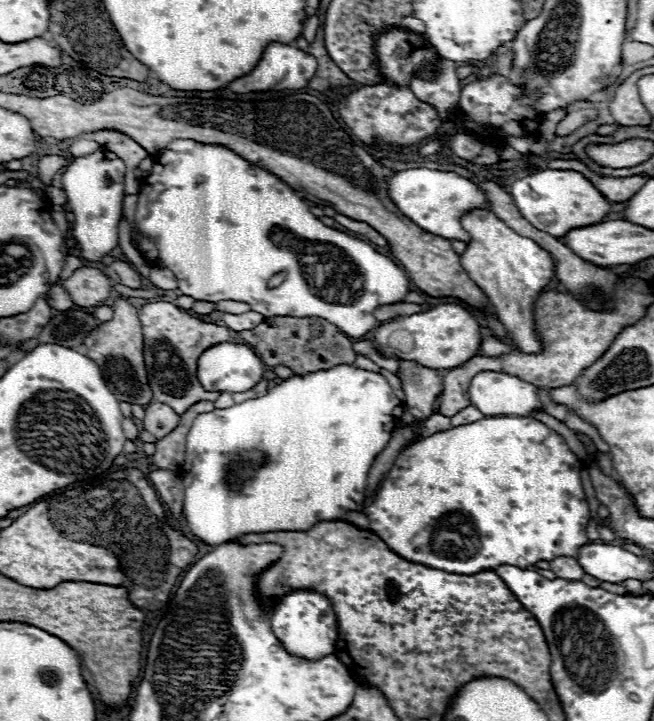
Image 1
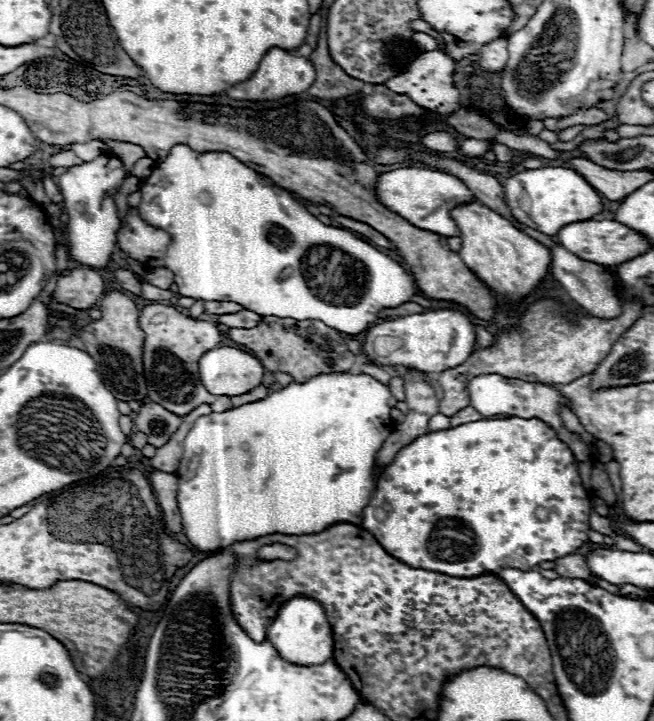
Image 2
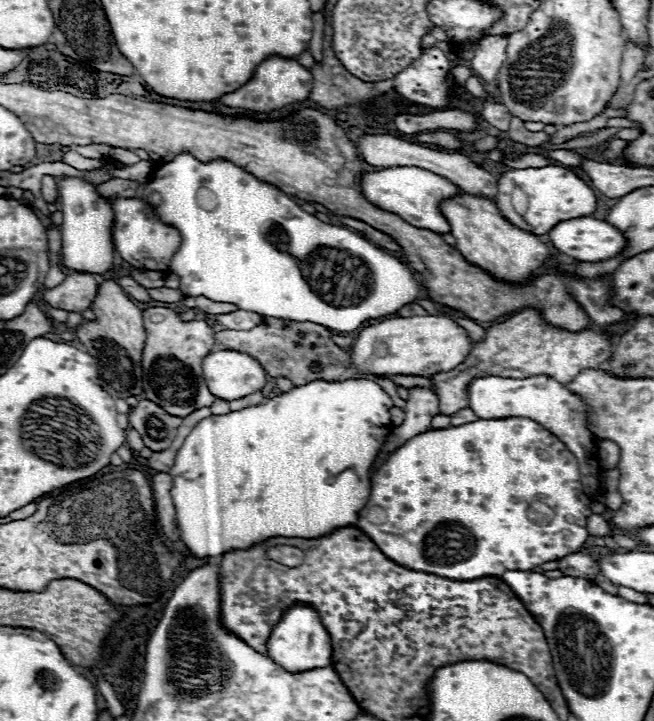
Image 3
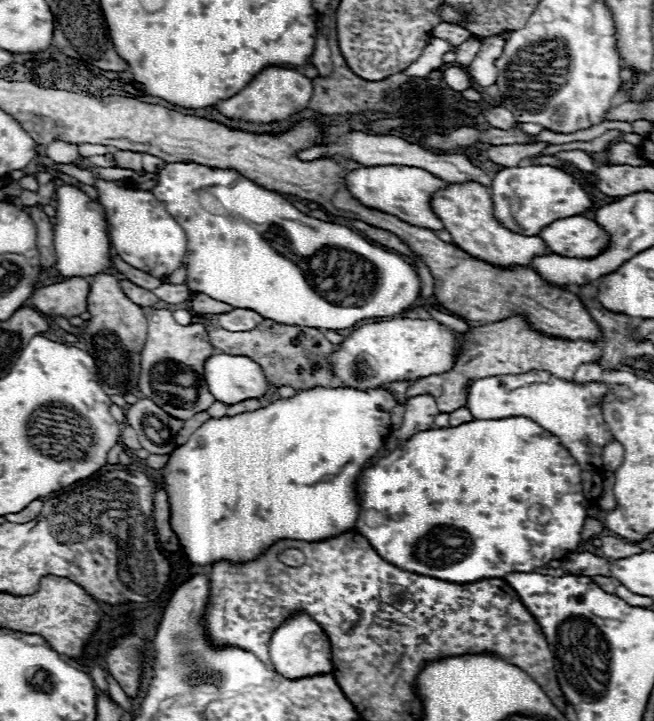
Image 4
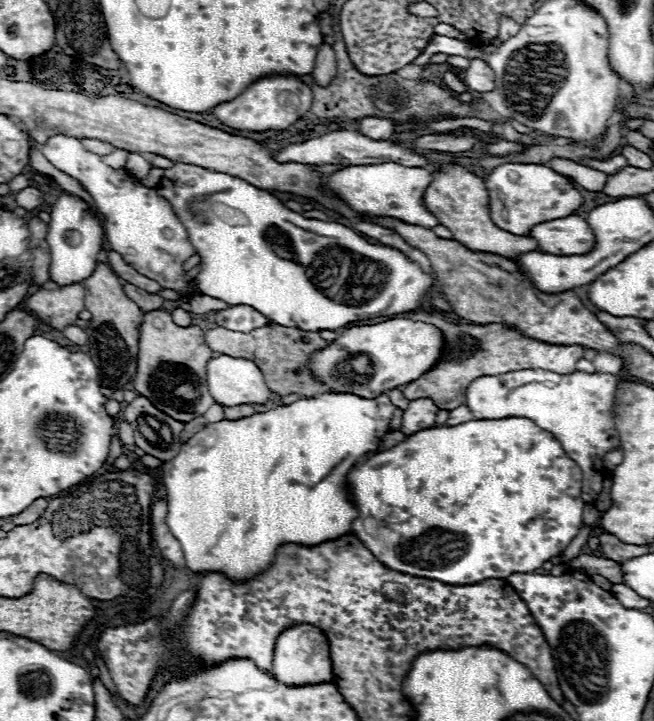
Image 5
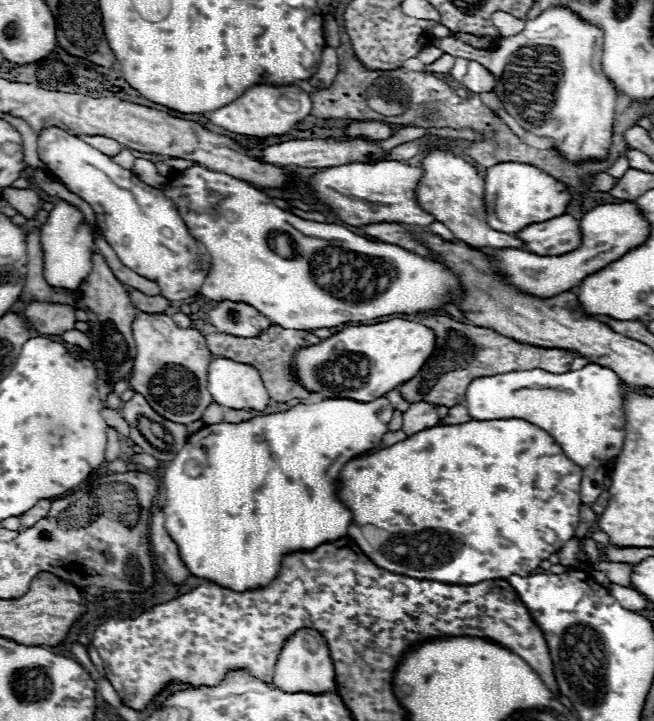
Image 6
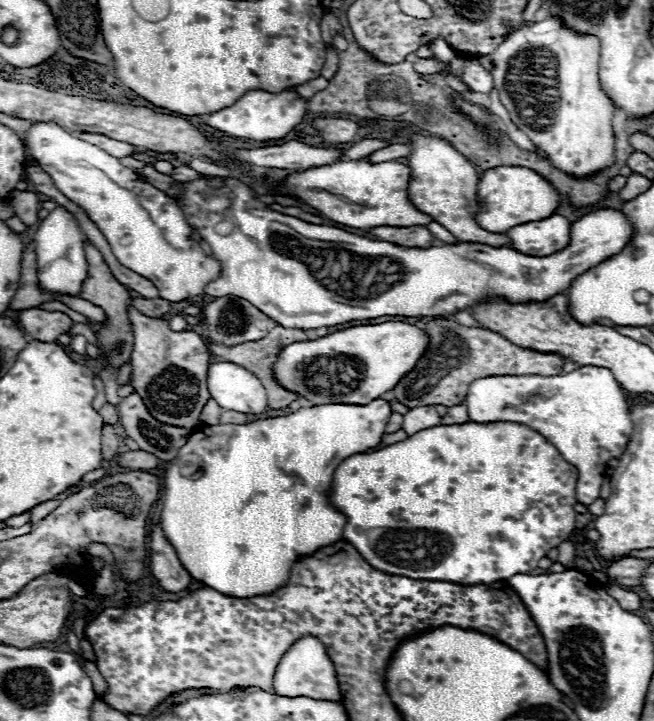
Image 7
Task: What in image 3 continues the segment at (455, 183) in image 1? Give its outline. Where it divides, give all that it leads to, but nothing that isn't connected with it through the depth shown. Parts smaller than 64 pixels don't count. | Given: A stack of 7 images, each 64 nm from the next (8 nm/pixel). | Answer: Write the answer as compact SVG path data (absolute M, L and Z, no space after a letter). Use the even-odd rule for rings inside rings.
M394 166L378 172L366 172L362 178L362 192L372 204L384 208L386 212L396 212L402 220L408 220L408 224L416 224L416 228L428 228L432 232L446 234L450 232L450 224L444 218L440 204L442 200L460 194L462 190L444 176L438 176L424 168Z

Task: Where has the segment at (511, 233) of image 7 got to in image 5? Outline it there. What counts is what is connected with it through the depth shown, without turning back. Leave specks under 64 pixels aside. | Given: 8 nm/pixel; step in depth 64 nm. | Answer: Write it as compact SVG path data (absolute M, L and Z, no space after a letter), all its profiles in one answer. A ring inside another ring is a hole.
M574 214L538 224L530 236L538 240L540 252L552 252L558 256L584 254L596 244L596 236L588 222Z

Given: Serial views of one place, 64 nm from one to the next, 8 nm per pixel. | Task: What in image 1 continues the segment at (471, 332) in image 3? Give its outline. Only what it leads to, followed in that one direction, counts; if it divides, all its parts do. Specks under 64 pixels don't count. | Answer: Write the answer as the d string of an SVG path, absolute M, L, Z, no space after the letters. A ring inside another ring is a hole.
M484 336L482 346L480 346L480 352L482 352L482 356L496 358L496 356L508 354L508 352L510 352L510 346L508 346L508 344L504 344L504 342L498 342L498 340L490 338L490 336Z

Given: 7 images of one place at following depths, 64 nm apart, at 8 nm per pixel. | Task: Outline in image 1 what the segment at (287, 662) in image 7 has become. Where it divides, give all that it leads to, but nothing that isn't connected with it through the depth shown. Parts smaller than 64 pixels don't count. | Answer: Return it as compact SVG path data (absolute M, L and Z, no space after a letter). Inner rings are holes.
M294 590L286 594L278 602L276 614L272 616L272 632L278 636L284 648L294 656L302 656L306 660L318 660L324 658L326 654L332 654L336 650L338 624L330 598L314 590Z

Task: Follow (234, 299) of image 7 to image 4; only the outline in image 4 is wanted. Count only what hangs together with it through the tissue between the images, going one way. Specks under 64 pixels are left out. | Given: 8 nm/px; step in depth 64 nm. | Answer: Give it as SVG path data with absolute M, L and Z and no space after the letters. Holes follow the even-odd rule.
M234 308L232 312L218 314L216 318L220 328L232 328L232 332L246 332L248 328L256 328L264 320L258 312L244 310L244 308Z

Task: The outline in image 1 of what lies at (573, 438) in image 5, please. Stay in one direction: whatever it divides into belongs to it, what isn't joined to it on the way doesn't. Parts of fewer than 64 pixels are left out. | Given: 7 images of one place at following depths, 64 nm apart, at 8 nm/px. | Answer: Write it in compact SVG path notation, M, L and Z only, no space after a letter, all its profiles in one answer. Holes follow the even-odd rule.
M492 370L478 372L472 378L468 392L472 406L476 406L484 416L528 416L532 410L542 408L538 400L538 388L534 384L504 372L492 372Z

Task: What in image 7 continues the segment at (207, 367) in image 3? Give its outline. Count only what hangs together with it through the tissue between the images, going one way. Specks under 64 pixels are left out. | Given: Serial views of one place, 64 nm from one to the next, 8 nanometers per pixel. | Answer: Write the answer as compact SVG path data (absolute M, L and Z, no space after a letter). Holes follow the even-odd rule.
M232 362L210 364L208 390L224 410L260 414L268 408L268 396L258 376Z

